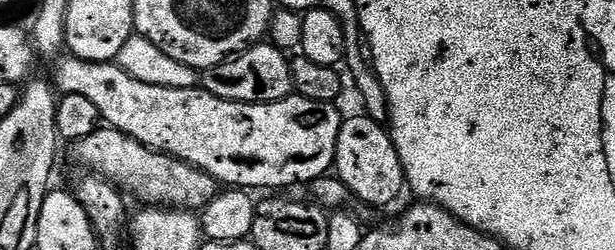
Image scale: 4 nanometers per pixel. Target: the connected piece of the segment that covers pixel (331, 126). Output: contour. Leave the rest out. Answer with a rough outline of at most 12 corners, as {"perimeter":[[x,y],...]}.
{"perimeter":[[63,55],[104,126],[243,191],[332,172],[338,104],[250,105]]}

